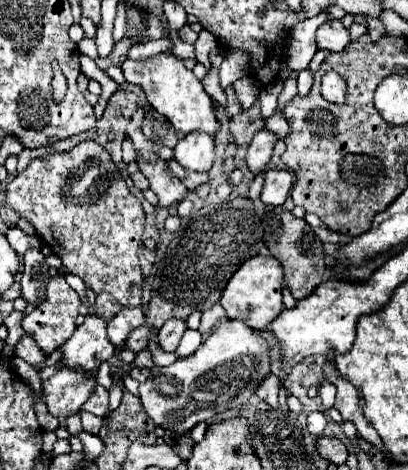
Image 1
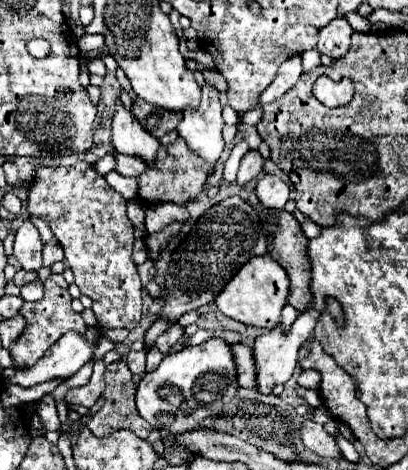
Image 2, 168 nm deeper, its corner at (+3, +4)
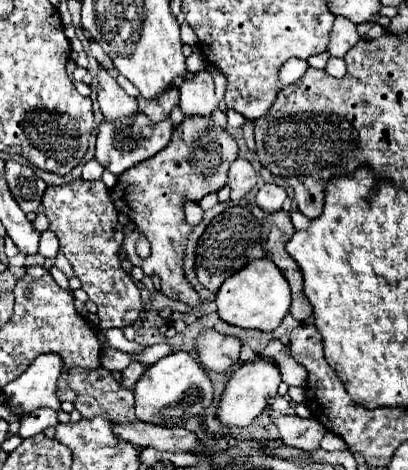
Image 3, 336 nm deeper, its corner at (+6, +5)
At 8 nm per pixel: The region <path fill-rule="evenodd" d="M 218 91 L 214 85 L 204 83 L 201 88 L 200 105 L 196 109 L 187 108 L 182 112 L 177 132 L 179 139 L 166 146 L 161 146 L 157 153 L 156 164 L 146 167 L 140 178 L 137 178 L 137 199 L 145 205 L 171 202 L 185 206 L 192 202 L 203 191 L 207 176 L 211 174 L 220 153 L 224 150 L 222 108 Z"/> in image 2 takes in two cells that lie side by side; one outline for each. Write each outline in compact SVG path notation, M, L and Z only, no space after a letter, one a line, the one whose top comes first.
M204 83L201 88L200 105L182 112L177 132L188 149L209 163L216 164L224 150L222 108L218 91L214 85Z
M179 138L173 143L161 146L157 153L156 164L146 167L140 178L137 178L137 199L145 205L158 205L158 203L171 202L185 206L192 202L203 191L207 176L211 174L215 164L198 157L188 149L185 141Z

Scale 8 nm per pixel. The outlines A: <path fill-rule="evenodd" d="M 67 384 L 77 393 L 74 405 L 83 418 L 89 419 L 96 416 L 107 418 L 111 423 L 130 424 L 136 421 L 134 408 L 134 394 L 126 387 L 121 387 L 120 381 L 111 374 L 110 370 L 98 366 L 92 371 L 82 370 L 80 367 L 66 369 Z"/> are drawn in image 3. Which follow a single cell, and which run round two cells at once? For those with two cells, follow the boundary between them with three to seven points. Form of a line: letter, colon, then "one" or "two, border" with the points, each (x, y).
A: one

